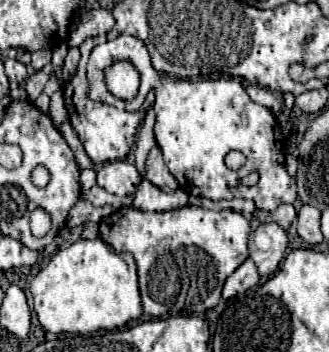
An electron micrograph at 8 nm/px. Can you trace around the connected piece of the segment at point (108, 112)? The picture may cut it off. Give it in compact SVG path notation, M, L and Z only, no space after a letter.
M97 36L88 38L83 43L83 46L79 46L81 52L81 58L79 61L79 68L77 68L77 74L67 82L63 94L65 94L65 102L69 106L69 120L71 120L71 126L75 128L79 140L83 142L85 150L87 150L87 156L95 162L95 164L103 164L107 160L125 160L127 154L131 152L131 144L135 142L137 138L137 130L145 118L145 112L149 106L153 106L153 100L155 100L155 92L151 90L141 106L139 112L123 112L123 110L117 110L115 106L107 106L107 104L101 104L97 100L91 100L89 98L89 84L87 84L87 63L93 46L98 43L104 43L107 41L106 36Z

